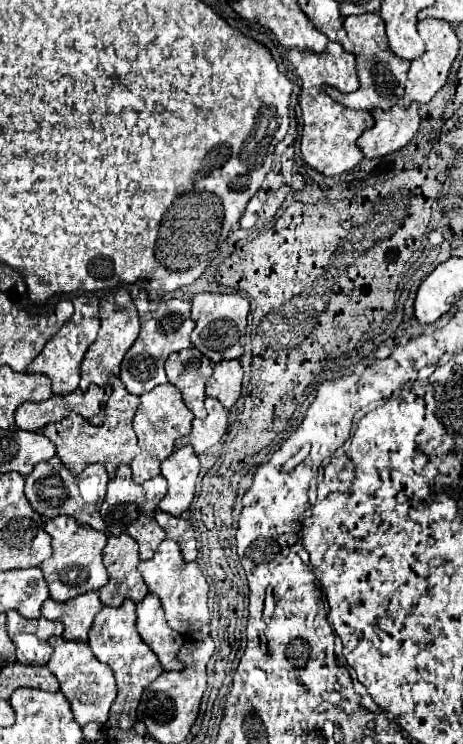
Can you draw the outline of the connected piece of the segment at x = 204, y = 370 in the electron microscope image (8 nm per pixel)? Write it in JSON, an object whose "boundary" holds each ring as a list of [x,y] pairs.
{"boundary":[[[194,346],[170,354],[166,362],[166,374],[170,384],[174,384],[184,398],[184,404],[192,410],[196,418],[206,418],[204,408],[204,384],[212,374],[212,362],[202,356]]]}

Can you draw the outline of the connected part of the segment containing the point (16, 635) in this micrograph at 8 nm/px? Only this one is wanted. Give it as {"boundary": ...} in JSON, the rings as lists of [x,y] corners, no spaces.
{"boundary":[[[16,610],[8,612],[8,634],[16,646],[18,662],[28,666],[46,664],[52,656],[52,648],[48,644],[50,636],[60,636],[60,622],[52,622],[46,618],[28,620],[20,616]]]}

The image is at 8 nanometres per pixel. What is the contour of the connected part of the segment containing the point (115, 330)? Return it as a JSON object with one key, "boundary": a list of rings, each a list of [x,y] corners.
{"boundary":[[[114,288],[100,300],[100,320],[102,328],[98,332],[98,338],[88,346],[84,360],[80,364],[80,390],[86,390],[92,382],[98,382],[104,372],[116,374],[120,372],[120,362],[126,354],[126,350],[134,344],[140,330],[138,312],[134,308],[134,302],[130,298],[130,292],[126,288]]]}

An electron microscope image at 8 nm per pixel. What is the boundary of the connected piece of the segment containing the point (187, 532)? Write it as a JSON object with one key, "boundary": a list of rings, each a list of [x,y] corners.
{"boundary":[[[156,510],[156,522],[164,528],[166,536],[170,540],[174,540],[186,562],[194,562],[196,560],[196,538],[194,538],[194,526],[184,520],[184,518],[176,518],[172,514],[164,514],[160,510]]]}

